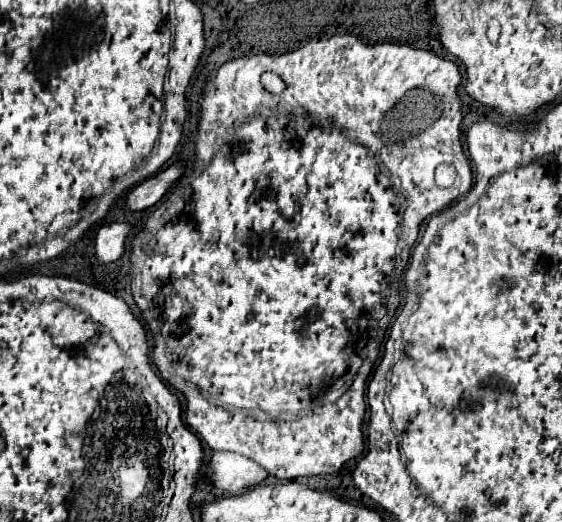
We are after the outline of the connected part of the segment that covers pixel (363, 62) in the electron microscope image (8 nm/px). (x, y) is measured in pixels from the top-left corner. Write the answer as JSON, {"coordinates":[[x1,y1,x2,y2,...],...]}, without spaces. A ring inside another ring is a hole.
{"coordinates":[[335,35,335,37,331,37,331,39,325,39,325,41,313,41,313,43,307,43,305,47,301,47,301,49,297,49,297,51,291,51,291,53,285,53,285,55,253,55,253,57,239,57,239,59,233,59,233,61,229,61,229,63,225,63,219,71,217,71,217,75,207,83,207,87,205,87,205,101,201,103,201,107,203,107,203,113,201,113,201,121,199,121,199,131,201,131,201,137,197,139,197,155,201,153,201,157,203,155,211,155,211,151,213,151,213,147,217,145,217,153,213,155,213,159,211,159,211,163,199,173,199,175,191,175,191,177,195,177,189,185,191,185,191,189,187,191,187,195,185,195,185,177,181,179,181,181,177,181,175,185,173,185,173,189,171,189,171,199,169,199,169,195,167,195,167,199,157,207,157,211,155,211,155,219,151,219,149,217,149,227,151,225,155,225,157,227,157,231,153,233,153,239,145,245,145,239,149,239,149,227,145,227,141,233,137,233,137,237,135,237,135,241,133,241,133,255,131,255,131,291,134,298,134,301,139,308,144,320,146,321,146,327,151,332,151,335,154,338,154,347,152,349,152,359,154,364,158,368,160,375,164,378,165,381,171,383,175,389,179,389,183,395,185,395,185,399,187,399,187,413,185,413,185,421,187,421,187,425,193,429,193,431,197,431,205,441,207,441,207,445,213,449,213,451,233,451,233,453,239,453,239,455,243,455,243,457,247,457,247,459,251,459,251,461,255,461,257,465,261,465,263,469,267,469,271,475,275,475,275,477,279,477,279,479,297,479,297,477,309,477,309,475,327,475,327,473,335,473,335,471,339,471,341,469,341,465,345,463,345,461,349,461,349,459,353,459,353,457,357,457,357,455,361,455,361,451,365,449,365,441,363,441,363,431,361,431,361,423,363,423,363,415,365,415,365,399,363,399,363,395,365,395,365,381,367,381,367,377,369,377,369,371,371,371,371,367,373,367,373,363,375,363,375,357,377,357,377,347,373,347,373,351,369,353,369,357,367,357,367,349,365,349,365,343,367,343,367,337,369,337,369,329,373,327,371,323,373,321,379,321,383,315,385,315,385,307,383,307,383,301,385,301,385,289,387,289,387,279,389,279,389,275,391,275,391,271,393,271,393,259,395,259,395,247,397,247,397,239,399,239,399,223,401,223,401,241,405,241,405,249,403,249,403,253,401,253,400,258,403,260,403,263,408,264,411,254,411,247,415,245,417,238,419,237,419,227,421,227,421,221,425,219,425,217,429,217,431,213,437,213,437,211,441,211,441,209,445,209,445,207,449,207,455,199,459,199,459,197,463,197,466,195,473,186,473,173,471,170,471,165,466,158,462,145,461,145,461,122,463,119,463,114,461,110,461,101,459,101,459,95,457,95,457,87,459,87,459,83,461,83,461,71,459,71,459,67,453,63,453,61,447,61,447,59,443,59,443,57,439,57,439,55,433,55,433,53,429,53,429,51,423,51,423,49,413,49,413,47,407,47,407,45,391,45,391,43,377,43,377,45,365,45,365,43,361,43,359,39,355,39,355,37,351,37,351,35],[265,71,273,71,273,73,277,73,283,81,285,81,286,88,282,93,278,95,274,95,273,93,269,93,269,91,265,91,265,87,261,85,261,81,259,81,259,77,265,73],[297,109,303,109,305,113,309,113,309,115,289,115,289,113,295,113],[265,111,289,111,289,113,281,113,281,115,267,115,267,117,261,117],[317,115,329,115,329,117,333,117,333,123,337,123,337,127,341,127,341,131,349,131,349,135,353,135,353,139,357,139,357,141,349,141,349,139,345,139,345,135,329,121,329,119,325,119,325,117,317,117],[245,117,253,117,253,119,247,119,245,123,241,123,241,127,233,127,231,125,231,119,245,119],[361,143,365,143,365,147,369,147,371,149,371,153,375,155,375,157,379,157,381,159,381,163,383,163,383,167,391,173,391,175,395,175,395,177,399,177,399,181,401,181,401,199,405,199,405,203,407,203,407,209,405,209,405,205,399,201,399,197,393,193,393,189,391,189,391,183,389,183,389,179,387,177,383,177,381,175,381,169,379,169,379,165,377,165,377,161,369,155,369,149,365,149],[443,163,447,163,447,165,453,165,455,167,455,171,457,171,457,177,455,177,455,183,453,183,453,187,439,187,437,183,435,183,435,169,439,167,439,165,443,165],[353,379,353,383,349,385,349,389,335,401,335,403,327,403,327,405,323,405,323,407,317,407,317,409,311,409,311,401,315,399,315,397,319,397,319,395,325,395,325,393,329,393,329,391,333,391,333,389,339,389,339,387,345,387,349,381]]}

